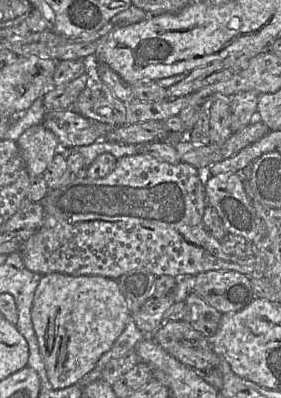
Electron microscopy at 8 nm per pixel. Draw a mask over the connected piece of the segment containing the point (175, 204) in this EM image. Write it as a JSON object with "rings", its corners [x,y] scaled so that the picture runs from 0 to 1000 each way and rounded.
{"rings":[[[480,387],[420,399],[399,432],[367,447],[256,447],[238,465],[203,475],[181,475],[157,503],[139,508],[149,510],[160,525],[157,558],[71,623],[85,666],[107,681],[135,686],[146,693],[174,686],[224,686],[256,693],[349,691],[413,706],[434,691],[480,676],[516,676],[555,696],[609,693],[623,701],[651,691],[698,693],[708,686],[758,678],[826,678],[886,696],[932,693],[932,688],[918,688],[918,651],[907,641],[854,648],[808,638],[794,628],[790,608],[765,601],[730,575],[722,565],[722,540],[737,510],[726,467],[719,440],[676,412],[651,407],[605,412],[516,387]]]}

